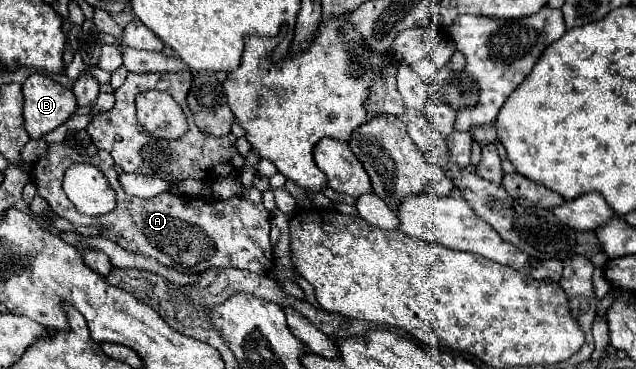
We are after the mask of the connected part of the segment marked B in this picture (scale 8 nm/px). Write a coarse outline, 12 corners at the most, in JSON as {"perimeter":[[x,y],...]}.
{"perimeter":[[43,73],[23,83],[23,119],[41,139],[77,109],[71,89]]}

